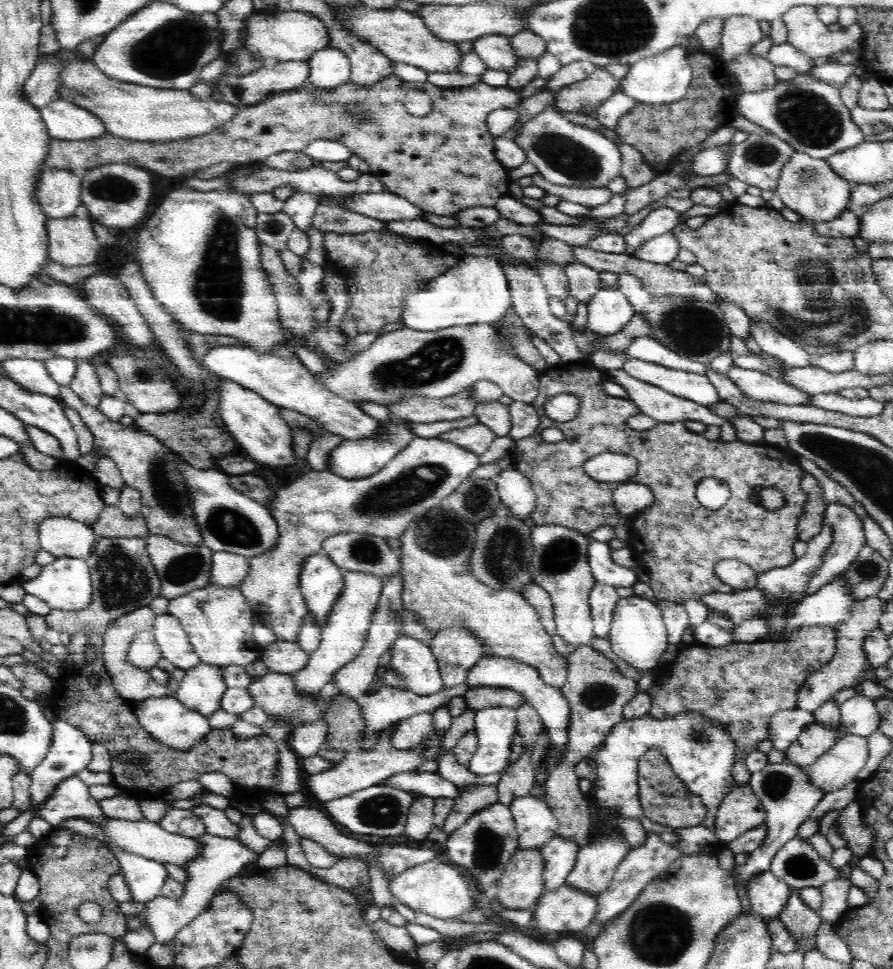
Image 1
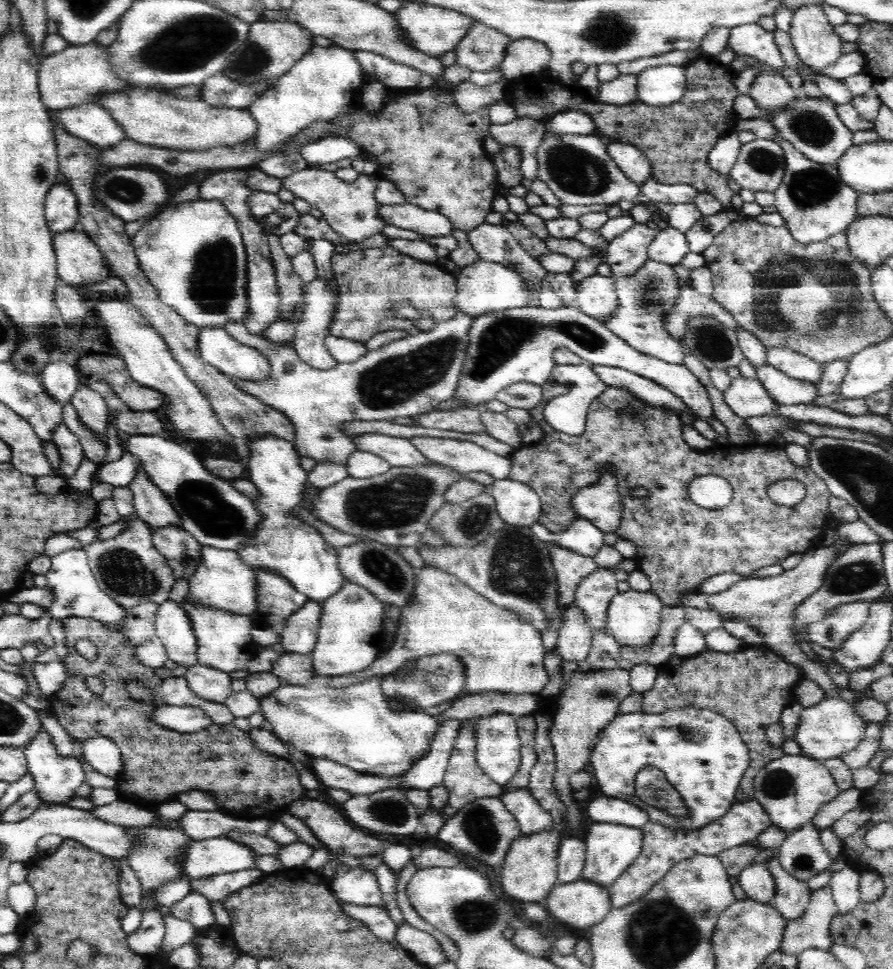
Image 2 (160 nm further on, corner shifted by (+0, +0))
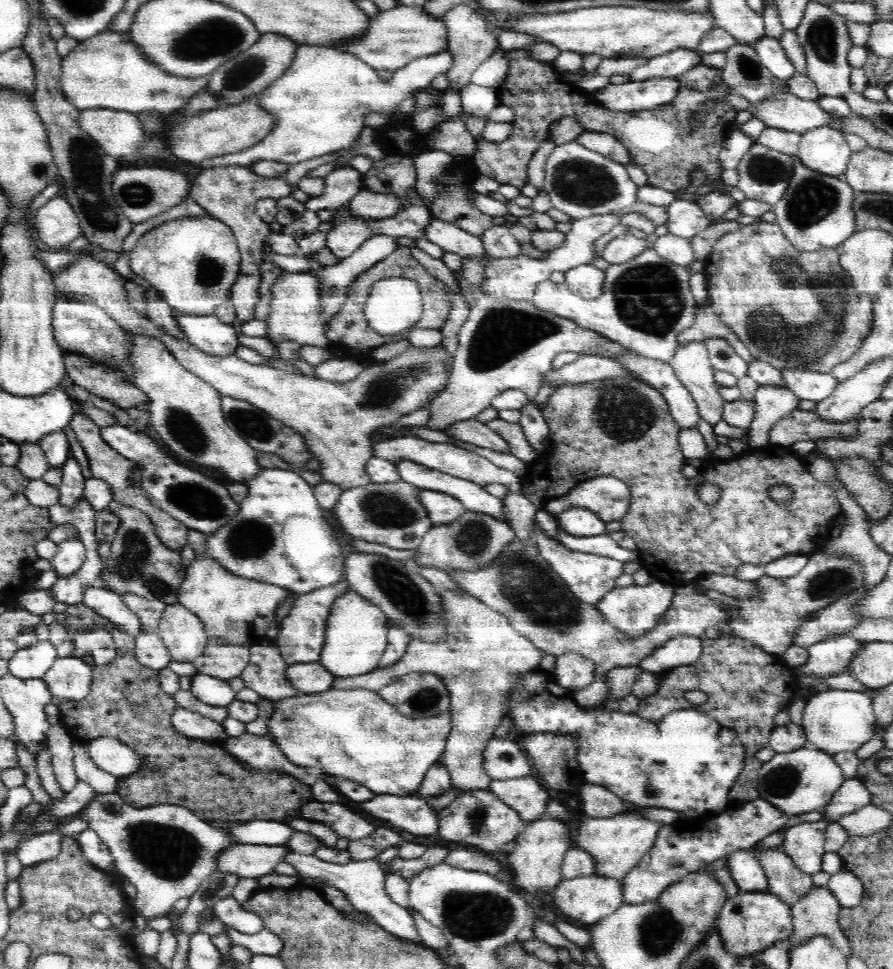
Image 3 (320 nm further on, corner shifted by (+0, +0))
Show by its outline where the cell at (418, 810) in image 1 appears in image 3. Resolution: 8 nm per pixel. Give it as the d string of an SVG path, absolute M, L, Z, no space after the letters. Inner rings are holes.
M331 689L312 695L299 693L296 697L275 702L274 706L275 712L267 722L269 735L290 762L304 767L320 768L324 773L352 780L366 786L373 794L380 795L416 795L427 770L440 760L445 751L452 728L450 710L440 717L412 720L400 715L394 706L380 697L379 692L365 689Z

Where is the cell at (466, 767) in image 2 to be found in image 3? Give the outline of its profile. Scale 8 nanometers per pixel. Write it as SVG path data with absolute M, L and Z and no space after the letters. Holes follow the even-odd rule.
M444 590L444 592L438 591L438 594L442 599L444 617L446 617L446 639L444 641L426 643L410 636L411 642L408 644L407 652L398 663L384 669L376 668L373 672L361 676L336 677L333 689L365 689L379 692L380 688L391 684L392 680L408 674L426 673L440 677L451 699L449 710L450 715L452 715L450 716L452 728L445 744L445 751L440 758L444 767L450 772L451 787L460 791L460 793L470 792L470 790L489 791L492 780L483 767L484 748L500 725L503 715L506 714L509 698L512 696L512 690L518 688L520 676L524 676L528 672L534 672L536 668L539 668L545 653L536 648L534 642L528 640L523 634L516 632L515 627L512 626L512 623L504 614L491 609L467 591L450 592Z

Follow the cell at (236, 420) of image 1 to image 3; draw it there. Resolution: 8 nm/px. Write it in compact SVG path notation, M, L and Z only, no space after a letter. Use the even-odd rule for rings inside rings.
M261 467L247 485L248 494L239 502L236 516L207 536L204 554L236 576L276 584L299 595L340 582L344 551L326 523L313 487L300 473Z

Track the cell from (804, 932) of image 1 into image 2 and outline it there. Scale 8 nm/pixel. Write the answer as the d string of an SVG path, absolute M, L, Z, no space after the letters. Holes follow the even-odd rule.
M777 856L764 863L772 873L777 886L770 902L772 907L786 920L802 916L808 908L812 894L808 883L788 874L786 869L780 866L780 859Z

